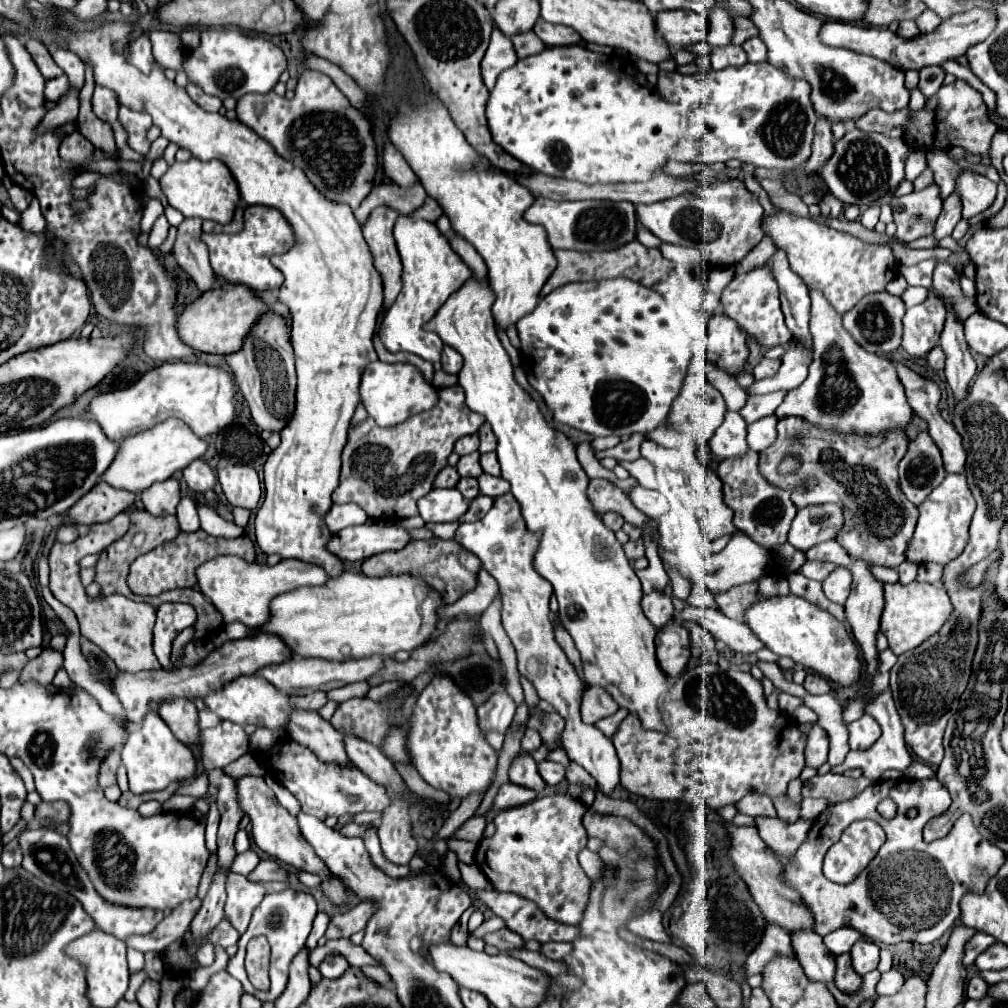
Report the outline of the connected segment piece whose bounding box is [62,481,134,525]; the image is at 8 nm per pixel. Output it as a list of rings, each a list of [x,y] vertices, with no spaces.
[[[100,481],[96,487],[92,487],[92,491],[88,491],[88,495],[84,495],[84,499],[80,499],[80,503],[76,503],[76,507],[72,507],[72,511],[62,517],[62,523],[100,523],[126,511],[132,503],[134,495],[128,491],[118,491]]]

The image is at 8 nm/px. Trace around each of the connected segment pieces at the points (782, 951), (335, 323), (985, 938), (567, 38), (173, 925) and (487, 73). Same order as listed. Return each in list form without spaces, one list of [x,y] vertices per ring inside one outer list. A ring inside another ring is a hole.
[[[768,923],[762,943],[746,959],[746,977],[760,973],[764,969],[764,965],[768,965],[776,955],[792,955],[794,957],[792,939],[782,927]]]
[[[104,21],[96,29],[74,31],[62,25],[52,25],[48,29],[48,41],[76,53],[84,63],[90,63],[94,69],[94,81],[100,87],[106,87],[116,93],[120,105],[148,113],[152,117],[152,125],[160,127],[162,137],[170,143],[176,143],[180,149],[188,149],[192,157],[200,161],[218,159],[228,165],[238,187],[240,197],[248,205],[266,205],[278,209],[296,233],[296,245],[272,259],[272,263],[284,273],[284,283],[278,291],[278,301],[284,303],[292,313],[292,345],[296,355],[296,373],[298,373],[298,389],[296,389],[296,411],[292,421],[280,431],[282,443],[270,453],[264,465],[264,503],[256,513],[256,543],[266,555],[280,555],[282,559],[300,559],[312,565],[322,567],[328,577],[336,577],[344,573],[342,559],[336,559],[328,551],[328,539],[332,533],[324,523],[324,515],[328,507],[332,507],[332,491],[338,485],[340,475],[340,455],[344,443],[348,443],[348,427],[354,415],[356,405],[360,403],[360,379],[368,363],[378,361],[378,355],[372,345],[372,335],[376,331],[378,313],[382,307],[382,279],[372,263],[372,253],[362,237],[362,229],[354,219],[354,213],[348,205],[332,203],[324,195],[312,187],[308,177],[294,167],[290,161],[276,155],[276,151],[258,137],[250,127],[236,119],[228,119],[220,113],[208,113],[200,109],[174,81],[168,81],[160,67],[152,67],[150,75],[136,71],[128,63],[128,43],[132,39],[134,25],[122,21]]]
[[[976,933],[968,945],[966,945],[966,953],[964,953],[964,965],[972,965],[976,961],[976,957],[986,951],[990,945],[994,945],[996,939],[992,939],[992,935],[988,933]]]
[[[542,19],[536,21],[534,33],[550,47],[552,45],[576,45],[576,43],[580,43],[580,35],[576,35],[576,31],[572,31],[572,27],[544,23]]]
[[[188,901],[182,903],[180,907],[176,907],[166,919],[160,921],[160,925],[148,933],[148,935],[132,935],[130,939],[126,939],[128,947],[134,947],[142,953],[146,951],[164,951],[164,947],[168,947],[174,941],[180,941],[182,935],[188,931],[190,921],[194,919],[196,911],[202,907],[202,901]]]
[[[494,27],[492,37],[490,37],[490,47],[482,59],[482,79],[484,79],[486,87],[492,89],[496,83],[496,77],[504,69],[512,67],[516,61],[518,61],[518,57],[514,53],[512,41],[498,27]]]

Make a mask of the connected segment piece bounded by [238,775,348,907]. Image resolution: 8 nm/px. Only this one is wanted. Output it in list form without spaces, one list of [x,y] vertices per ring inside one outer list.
[[[254,775],[240,777],[238,779],[238,797],[240,797],[240,805],[242,805],[244,813],[250,815],[250,819],[252,819],[252,835],[254,835],[256,845],[262,851],[266,851],[274,859],[278,859],[282,863],[288,863],[288,865],[292,865],[292,867],[296,867],[300,871],[318,873],[322,877],[322,887],[324,887],[324,893],[330,899],[330,903],[338,905],[338,907],[348,903],[348,891],[346,891],[344,883],[324,867],[322,859],[312,851],[312,847],[310,847],[310,843],[306,843],[304,835],[300,835],[300,827],[296,827],[296,817],[290,815],[276,801],[272,789],[264,783],[262,777],[254,777]]]

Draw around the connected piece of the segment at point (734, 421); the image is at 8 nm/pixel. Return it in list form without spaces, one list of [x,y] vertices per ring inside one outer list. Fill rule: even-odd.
[[[728,411],[722,425],[716,429],[712,441],[710,441],[712,453],[720,459],[728,457],[740,457],[748,451],[746,443],[746,421],[740,413]]]

